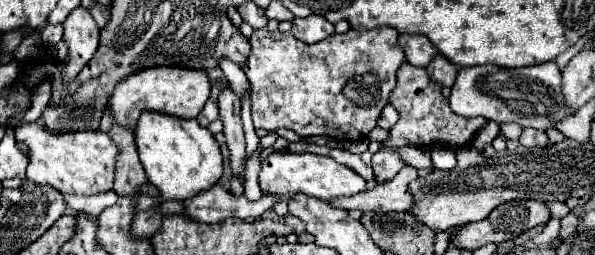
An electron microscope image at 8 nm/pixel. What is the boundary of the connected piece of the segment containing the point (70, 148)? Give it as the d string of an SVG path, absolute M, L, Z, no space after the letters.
M42 121L20 125L16 129L16 141L22 141L30 149L30 165L26 171L26 179L30 183L52 185L60 193L74 193L74 195L92 195L104 193L112 189L114 181L114 167L120 155L120 147L100 131L76 131L76 133L62 133L50 135L44 131Z

